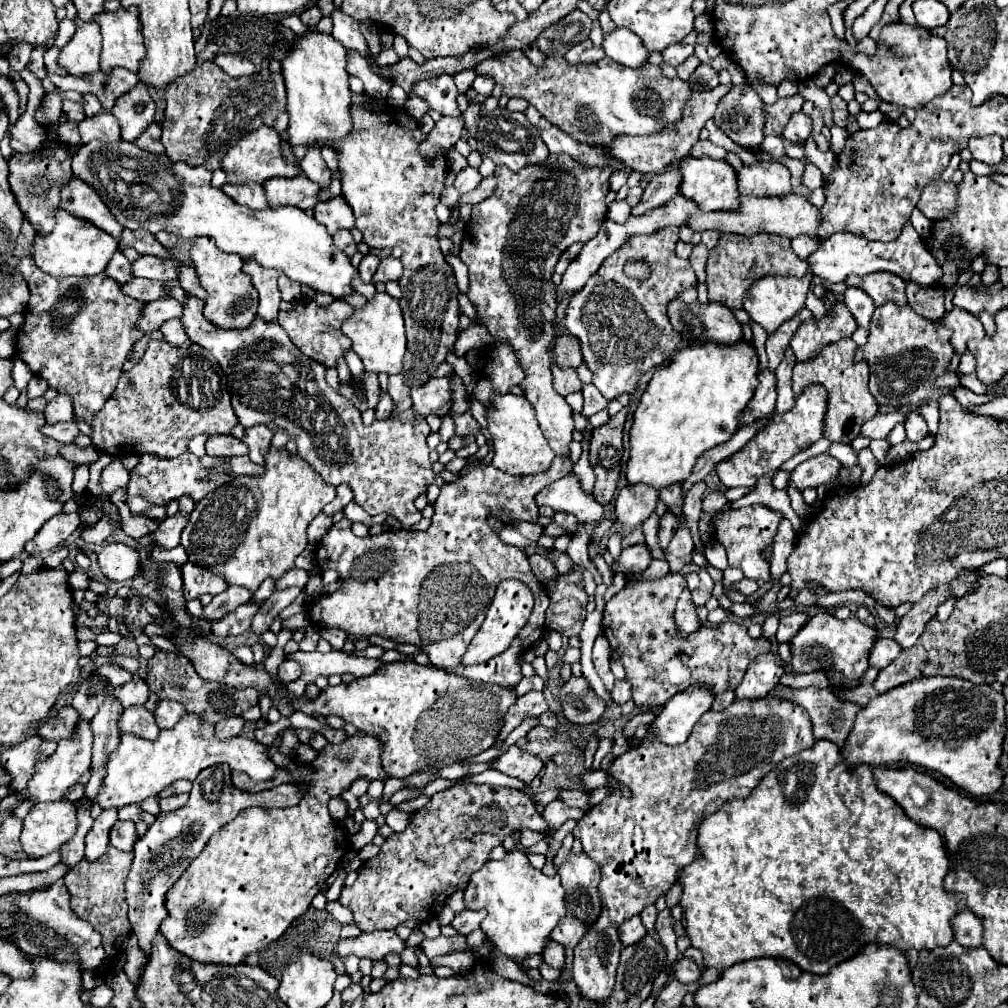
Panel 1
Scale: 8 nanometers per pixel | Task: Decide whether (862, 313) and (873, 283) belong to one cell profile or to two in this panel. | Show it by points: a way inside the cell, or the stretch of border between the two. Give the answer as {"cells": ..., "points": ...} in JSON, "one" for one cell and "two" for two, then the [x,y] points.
{"cells":"two","points":[[847,287],[856,287],[857,289],[864,290],[864,292],[868,294],[870,298],[872,298],[873,303],[877,307]]}

